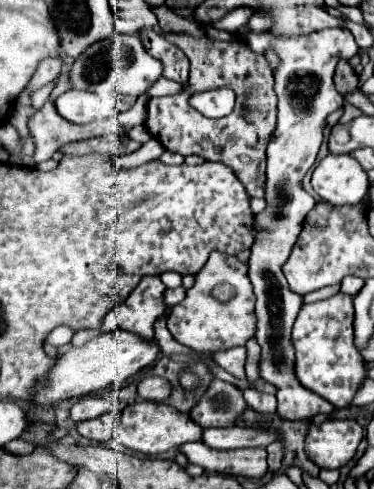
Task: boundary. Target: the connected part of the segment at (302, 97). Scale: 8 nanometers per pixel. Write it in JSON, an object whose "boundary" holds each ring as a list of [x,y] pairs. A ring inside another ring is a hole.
{"boundary":[[[242,25],[236,31],[236,37],[242,37],[254,53],[274,51],[280,59],[280,65],[274,71],[274,91],[278,95],[278,123],[266,147],[266,209],[254,213],[256,241],[250,247],[250,259],[246,265],[256,295],[256,341],[262,349],[258,363],[260,379],[276,387],[278,415],[288,421],[302,421],[318,413],[332,413],[334,407],[314,391],[306,389],[294,373],[296,361],[290,333],[294,319],[302,307],[302,297],[290,291],[282,273],[282,265],[288,259],[302,231],[302,223],[308,211],[316,203],[302,189],[302,179],[316,161],[318,149],[324,139],[326,117],[340,109],[344,103],[342,95],[336,91],[332,81],[334,63],[338,63],[338,59],[350,59],[358,53],[358,47],[354,35],[344,27],[322,29],[308,35],[280,37],[272,31],[254,33],[248,25]]]}

